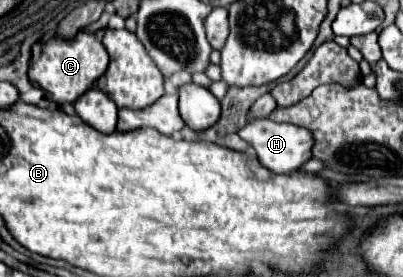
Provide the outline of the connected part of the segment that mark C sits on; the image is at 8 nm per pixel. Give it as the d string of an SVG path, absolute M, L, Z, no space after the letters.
M78 32L76 38L72 40L64 40L60 36L50 38L40 52L40 58L36 62L30 62L28 68L28 78L30 82L36 82L44 92L48 92L48 96L58 102L76 102L78 96L82 96L88 88L94 86L94 82L106 72L108 68L108 52L102 46L100 40L96 40L94 34L90 32Z

